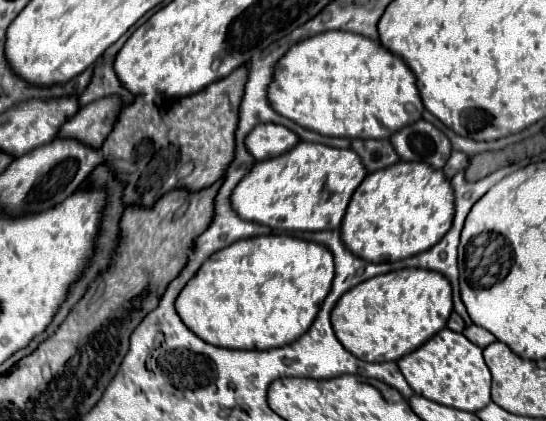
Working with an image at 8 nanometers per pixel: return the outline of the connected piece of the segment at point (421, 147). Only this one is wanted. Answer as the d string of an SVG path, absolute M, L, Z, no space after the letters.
M417 120L415 124L395 132L391 144L401 160L421 160L433 168L443 168L451 156L451 142L427 120Z

